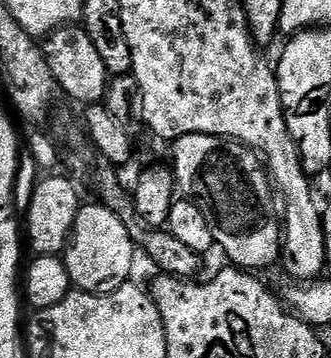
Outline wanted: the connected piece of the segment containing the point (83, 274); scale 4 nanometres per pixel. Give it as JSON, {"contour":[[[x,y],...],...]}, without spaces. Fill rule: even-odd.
{"contour":[[[94,202],[95,204],[84,203],[79,209],[77,218],[75,219],[75,228],[71,231],[71,239],[65,249],[65,259],[67,261],[67,269],[69,270],[69,278],[71,279],[72,285],[78,291],[81,292],[112,292],[117,290],[122,286],[122,284],[128,283],[132,279],[131,267],[135,264],[135,252],[137,256],[137,245],[134,240],[132,240],[129,230],[125,226],[125,222],[121,222],[119,215],[111,208],[107,208],[102,202]]]}

